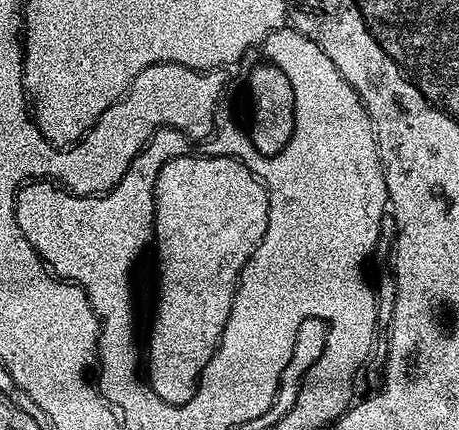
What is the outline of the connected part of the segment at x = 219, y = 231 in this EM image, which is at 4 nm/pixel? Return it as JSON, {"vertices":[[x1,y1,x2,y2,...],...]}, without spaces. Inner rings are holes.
{"vertices":[[186,153,182,157,174,157,174,161,166,161,166,165,162,165,162,169,158,173,158,181,156,182,156,218,154,220,154,251,156,247,156,316,152,319,152,332,148,335,148,347,146,343,146,378,148,383,154,389,154,393,158,393,158,397,162,397,164,403,169,403,175,407,181,407,184,403,188,403,196,396,196,388,193,383,182,383,186,379,164,379,162,375,162,367,168,369,168,365,162,365,160,359,172,359,170,367,176,371,180,367,184,367,180,361,186,361,184,357,180,357,182,353,182,345,184,341,180,341,184,337,184,323,180,323,180,319,188,319,190,315,186,315,188,311,192,311,192,291,198,289,198,275,212,275,212,273,224,273,224,265,230,265,230,257,251,257,254,249,258,249,258,245,262,241,262,237,266,233,266,225,268,224,268,190,263,183,256,178,256,174,252,172,245,163,241,163,239,159,217,153,217,155,192,155]]}

